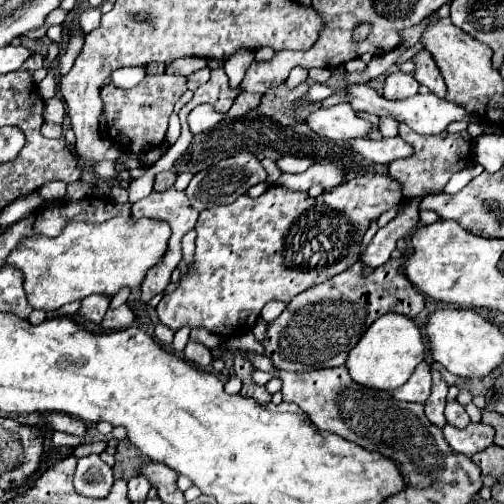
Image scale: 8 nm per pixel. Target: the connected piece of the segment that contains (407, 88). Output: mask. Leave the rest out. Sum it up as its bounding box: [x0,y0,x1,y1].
[383,69,419,101]

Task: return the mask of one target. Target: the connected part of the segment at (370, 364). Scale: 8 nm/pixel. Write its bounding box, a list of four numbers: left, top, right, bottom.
[345,313,425,391]

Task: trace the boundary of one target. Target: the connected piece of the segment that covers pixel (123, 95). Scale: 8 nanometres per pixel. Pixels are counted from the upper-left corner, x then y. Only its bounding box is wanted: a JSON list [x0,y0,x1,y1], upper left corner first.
[101,75,187,153]

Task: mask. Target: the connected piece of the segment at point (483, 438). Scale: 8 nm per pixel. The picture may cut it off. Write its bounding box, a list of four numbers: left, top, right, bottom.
[443,423,493,457]

